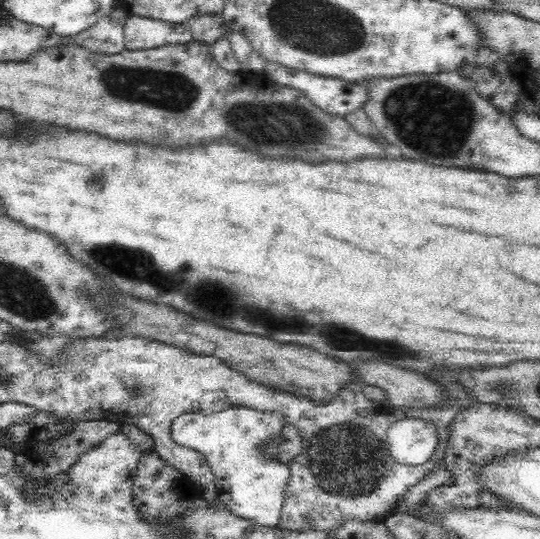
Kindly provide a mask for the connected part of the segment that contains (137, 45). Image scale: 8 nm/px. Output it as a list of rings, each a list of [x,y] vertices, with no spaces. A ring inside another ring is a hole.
[[[130,16],[124,26],[127,50],[151,50],[165,45],[185,44],[193,39],[187,24],[171,24],[163,20]]]

